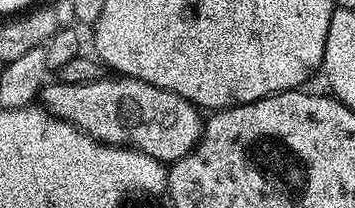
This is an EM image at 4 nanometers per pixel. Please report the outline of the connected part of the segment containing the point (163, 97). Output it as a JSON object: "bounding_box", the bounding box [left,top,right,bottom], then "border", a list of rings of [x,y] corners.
{"bounding_box":[40,76,203,164],"border":[[[103,76],[97,82],[88,84],[64,84],[54,80],[42,87],[40,102],[49,114],[55,114],[60,120],[72,124],[96,141],[109,146],[128,146],[131,150],[144,152],[163,164],[173,164],[176,160],[188,156],[188,152],[192,152],[202,139],[203,111],[184,96],[168,92],[164,88],[156,88],[144,80],[125,76]]]}

